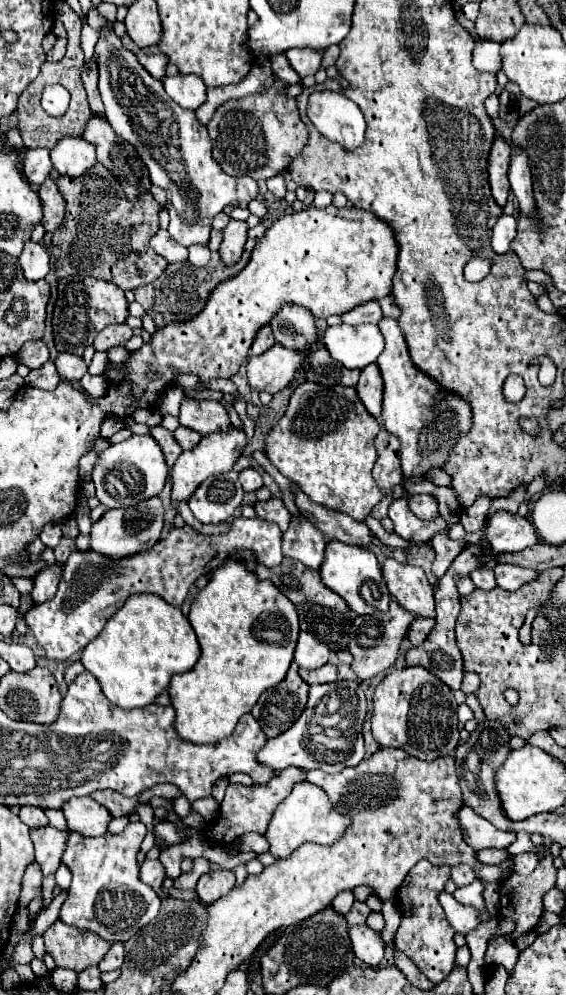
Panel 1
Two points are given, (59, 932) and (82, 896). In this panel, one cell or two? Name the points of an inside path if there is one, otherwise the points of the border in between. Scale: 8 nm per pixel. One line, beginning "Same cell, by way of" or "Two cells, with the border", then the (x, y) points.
Two cells, with the border (59, 919), (70, 926), (95, 932), (95, 935), (101, 936), (104, 940), (111, 943)

